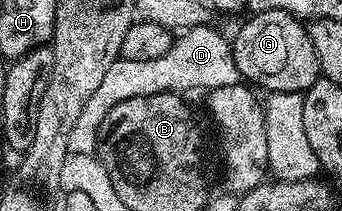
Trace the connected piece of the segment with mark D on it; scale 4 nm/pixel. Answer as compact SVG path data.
M212 24L197 25L194 29L186 29L174 40L171 51L167 55L159 55L159 59L119 59L111 63L107 75L103 75L103 83L87 99L79 119L75 119L75 127L71 127L71 135L67 135L69 152L80 157L89 157L97 152L97 139L94 136L107 111L115 107L115 103L123 103L123 99L135 99L143 95L185 91L181 89L218 89L228 85L236 85L242 80L239 67L233 58L233 46L230 38L224 37Z

